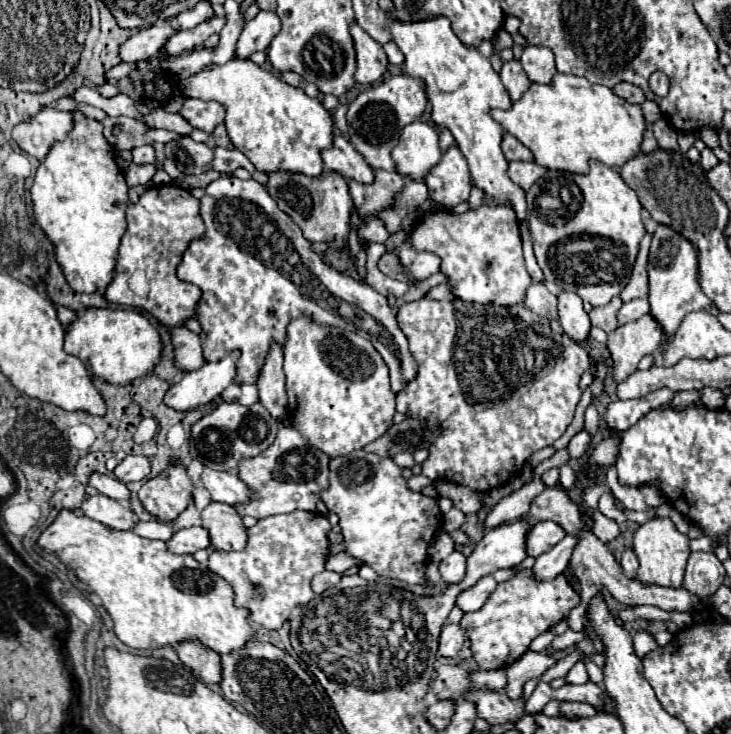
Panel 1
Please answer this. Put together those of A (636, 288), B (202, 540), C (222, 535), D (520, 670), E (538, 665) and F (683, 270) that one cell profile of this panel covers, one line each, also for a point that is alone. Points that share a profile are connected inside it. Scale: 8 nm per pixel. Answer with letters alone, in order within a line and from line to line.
A
B
C
D E
F

